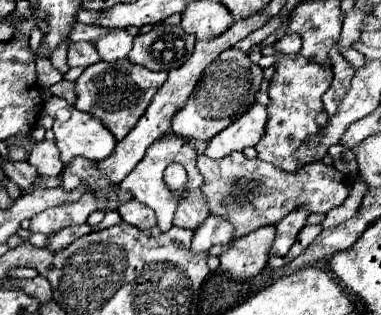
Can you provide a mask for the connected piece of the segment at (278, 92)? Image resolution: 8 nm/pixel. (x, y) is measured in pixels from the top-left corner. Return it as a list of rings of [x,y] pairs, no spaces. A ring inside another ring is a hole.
[[[284,54],[274,64],[274,76],[270,78],[268,96],[268,124],[264,138],[256,144],[258,158],[264,162],[272,162],[274,166],[282,168],[284,172],[298,172],[300,162],[294,158],[294,152],[302,148],[312,136],[318,134],[320,126],[316,124],[316,116],[324,110],[322,108],[322,94],[332,84],[332,70],[322,68],[314,62],[308,62],[306,58],[298,54]]]

